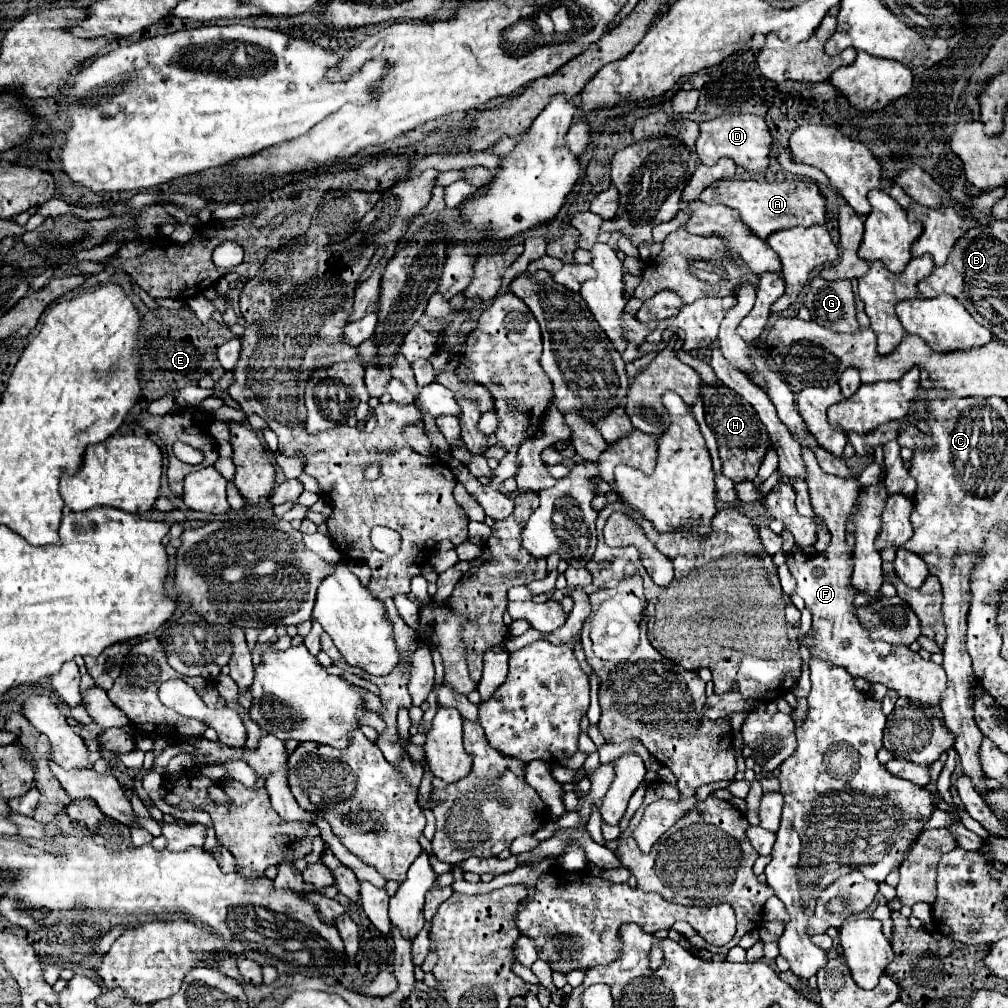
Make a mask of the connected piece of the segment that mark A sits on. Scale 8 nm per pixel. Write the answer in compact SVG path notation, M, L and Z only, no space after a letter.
M721 180L711 184L699 198L707 204L725 204L735 208L741 214L741 220L765 240L773 232L789 230L795 226L815 226L825 224L825 196L819 192L817 184L803 180L785 180L785 182L757 182L757 180Z

